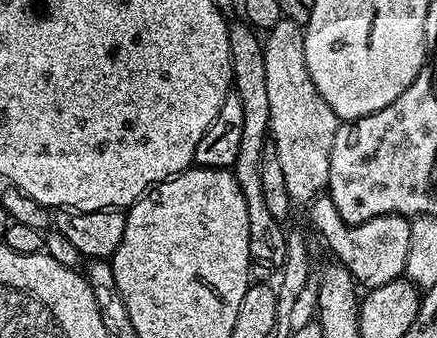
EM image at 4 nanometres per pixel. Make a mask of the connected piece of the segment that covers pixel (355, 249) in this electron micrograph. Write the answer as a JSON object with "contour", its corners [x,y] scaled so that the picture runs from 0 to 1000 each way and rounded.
{"contour":[[[771,624],[748,633],[728,639],[714,666],[764,749],[762,763],[794,793],[822,846],[851,858],[924,814],[943,722],[943,669],[927,639],[876,636],[847,654],[796,663],[783,654]]]}

